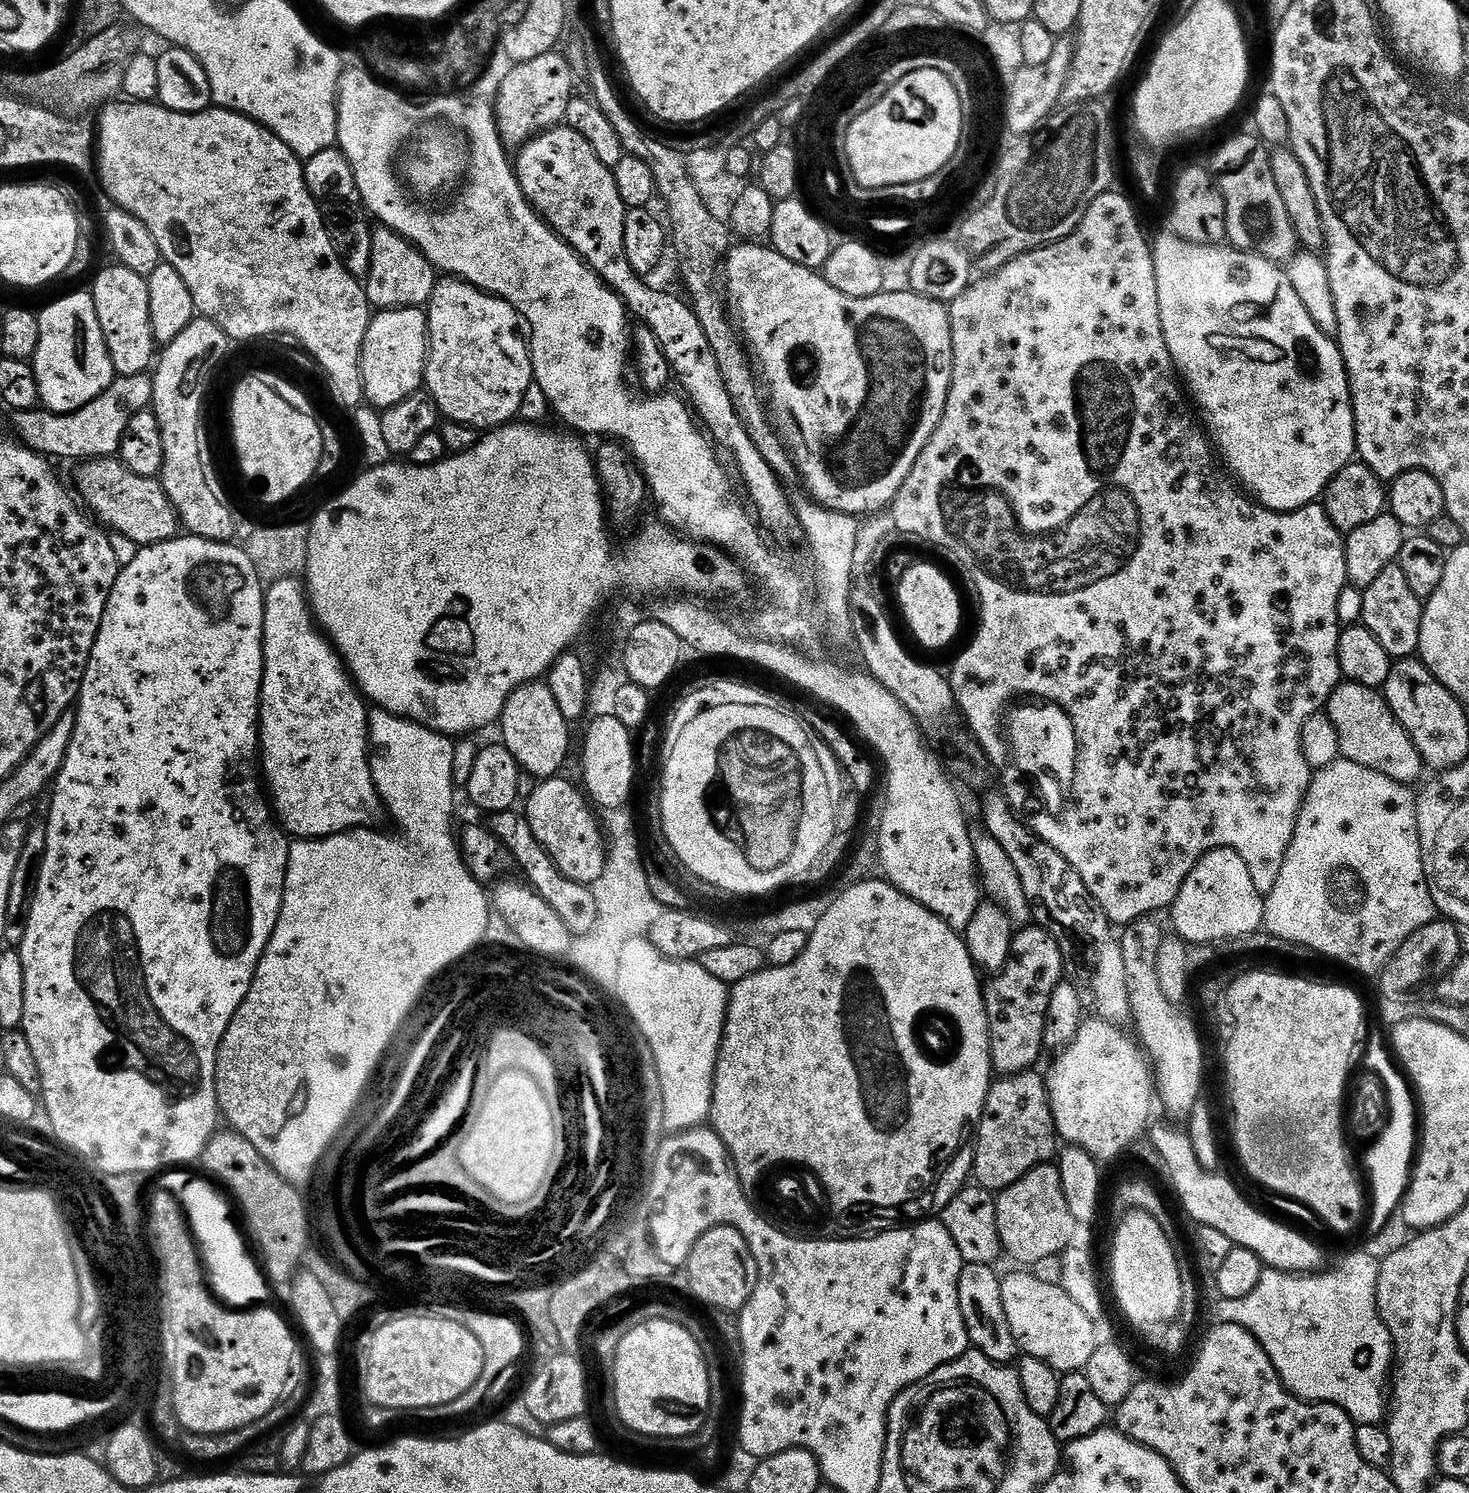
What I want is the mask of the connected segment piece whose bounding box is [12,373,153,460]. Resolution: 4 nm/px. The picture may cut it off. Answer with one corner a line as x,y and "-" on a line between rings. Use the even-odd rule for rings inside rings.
119,376
94,402
72,413
50,412
44,408
13,413
15,433
21,443
49,458
103,459
117,455
127,426
140,412
151,407
152,376
-
58,457
58,458
57,458

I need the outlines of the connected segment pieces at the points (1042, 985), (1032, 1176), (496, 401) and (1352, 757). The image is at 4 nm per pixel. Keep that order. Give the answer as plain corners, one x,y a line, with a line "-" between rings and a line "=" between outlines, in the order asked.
1024,928
1012,938
1012,955
999,972
983,985
988,1006
988,1035
993,1069
1001,1077
1016,1076
1037,1067
1040,1051
1045,1051
1044,1026
1052,990
1061,983
1064,952
1044,928
=
1055,1163
1039,1164
1027,1172
1009,1188
1003,1188
995,1197
996,1225
1000,1246
1017,1260
1017,1265
1031,1266
1038,1258
1060,1256
1073,1243
1074,1221
1066,1194
1062,1190
1062,1178
=
440,278
436,281
434,294
428,299
426,305
426,315
428,318
428,363
424,366
424,383
429,396
436,404
436,409
440,412
445,421
453,420
459,424
465,424
471,428
481,430
491,430
493,428
503,428
505,424
513,423
520,412
520,407
524,404
524,399
528,396
528,391
533,391
534,377
532,374
532,350
527,339
519,338
518,322
520,316
510,302
503,300
501,296
494,296
491,292
484,292
481,288
476,288
472,284
466,283
459,278
=
1342,682
1328,700
1326,715
1338,730
1340,752
1343,759
1358,762
1366,770
1386,774
1399,784
1415,785
1415,780
1425,779
1426,765
1414,746
1410,734
1398,722
1392,707
1384,699
1383,691
1367,688
1361,684

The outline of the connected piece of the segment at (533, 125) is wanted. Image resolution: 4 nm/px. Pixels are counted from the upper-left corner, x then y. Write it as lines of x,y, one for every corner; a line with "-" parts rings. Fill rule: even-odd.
560,50
542,54
525,64
517,63
512,73
506,78
496,96
496,116
500,125
500,136
505,145
524,146
529,141
543,135
550,129
565,123
568,107
574,98
572,92
572,64
563,56

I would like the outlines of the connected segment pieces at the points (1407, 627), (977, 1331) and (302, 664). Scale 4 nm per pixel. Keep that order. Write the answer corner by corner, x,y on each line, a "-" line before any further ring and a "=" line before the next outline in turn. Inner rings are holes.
1399,566
1387,568
1376,581
1363,589
1364,596
1364,620
1363,627
1369,628
1382,642
1388,655
1393,658
1412,658
1420,650
1420,627
1424,621
1425,605
1410,590
1410,582
1406,580
1406,574
=
965,1264
958,1278
958,1306
966,1322
969,1345
996,1364
1011,1365
1017,1359
1018,1345
1004,1313
1000,1293
1002,1276
996,1270
990,1264
=
298,580
276,581
266,588
260,751
262,772
279,823
293,837
318,840
375,825
372,823
382,814
382,801
371,772
369,705
339,652
316,623
305,585

